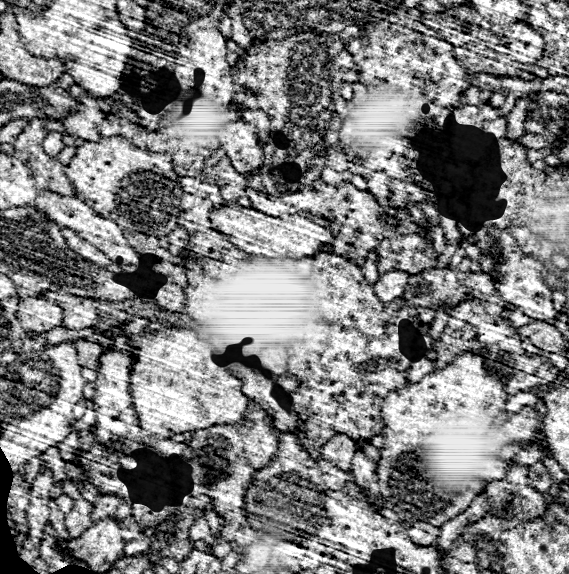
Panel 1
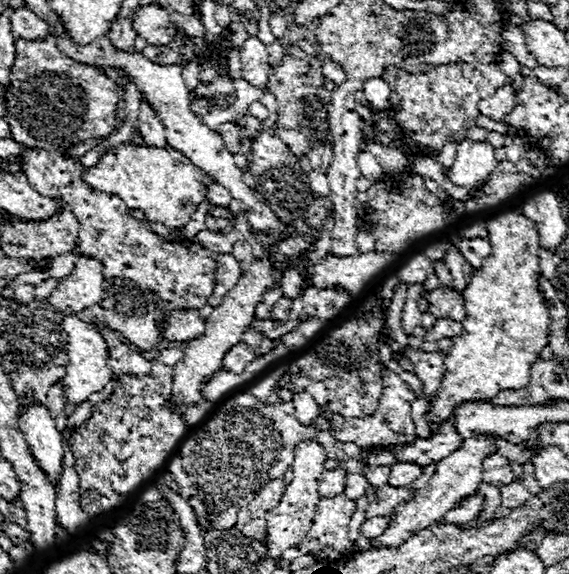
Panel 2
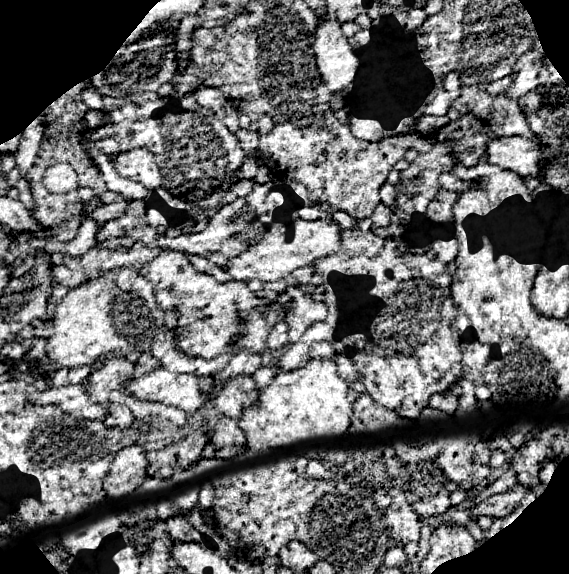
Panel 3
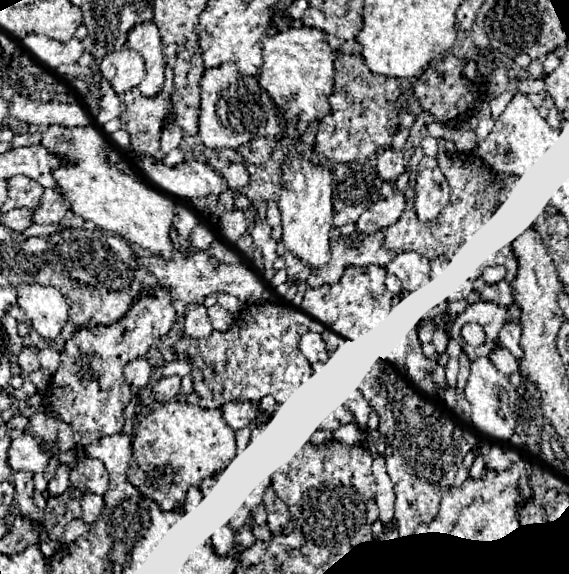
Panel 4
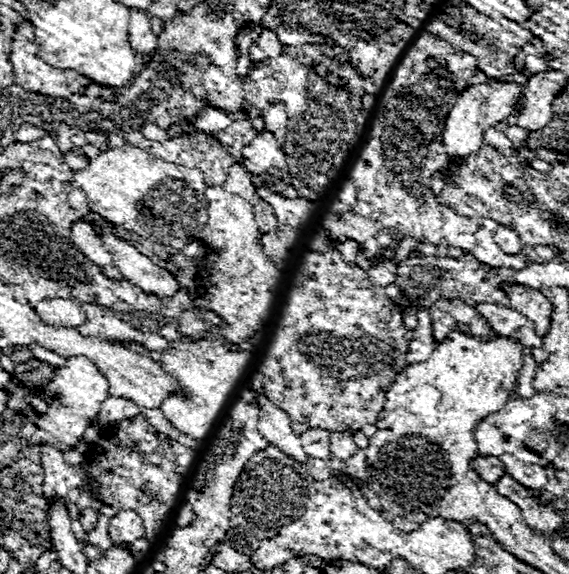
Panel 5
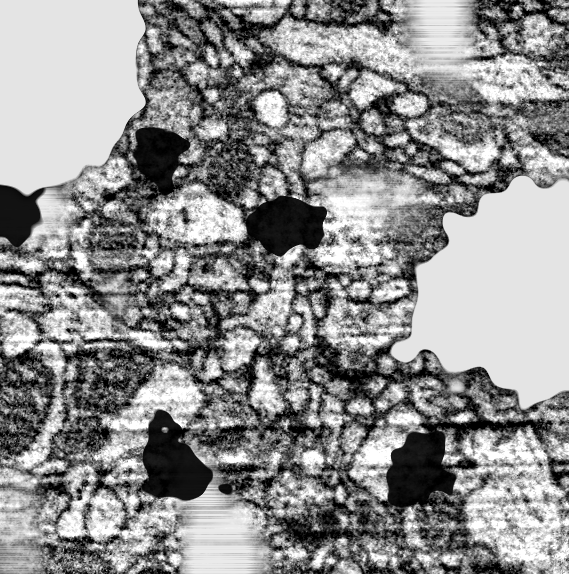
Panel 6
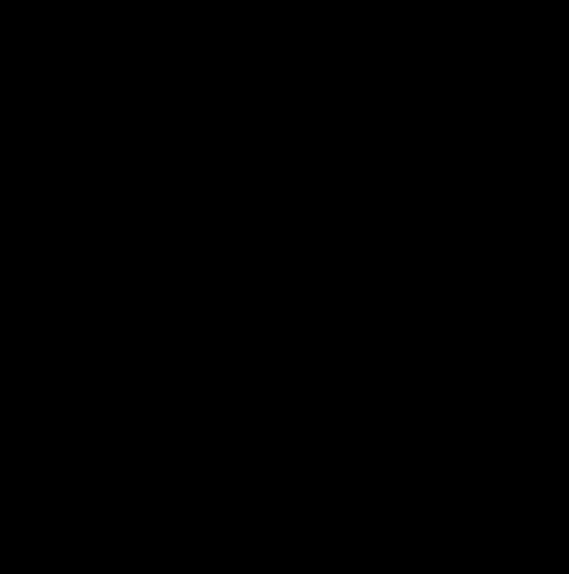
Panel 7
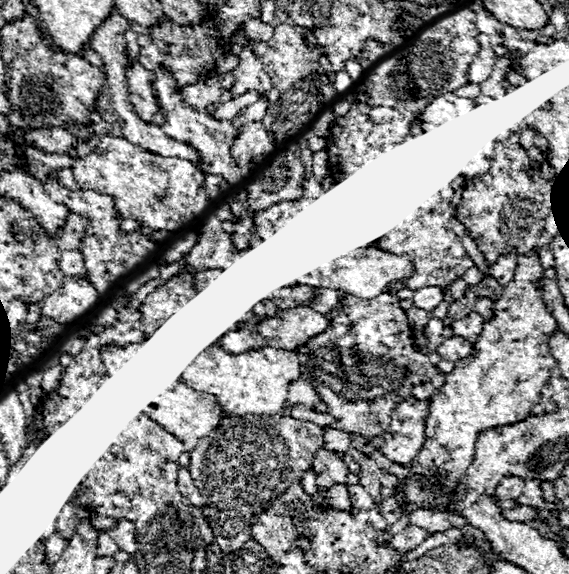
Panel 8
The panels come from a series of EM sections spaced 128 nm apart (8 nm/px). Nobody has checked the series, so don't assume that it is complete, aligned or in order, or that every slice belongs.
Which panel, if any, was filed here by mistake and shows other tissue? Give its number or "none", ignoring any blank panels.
none

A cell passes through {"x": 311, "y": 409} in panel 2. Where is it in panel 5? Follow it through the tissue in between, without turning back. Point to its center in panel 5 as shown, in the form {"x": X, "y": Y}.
{"x": 342, "y": 447}

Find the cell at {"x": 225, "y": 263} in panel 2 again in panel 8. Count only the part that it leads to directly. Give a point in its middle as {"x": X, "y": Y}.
{"x": 123, "y": 464}

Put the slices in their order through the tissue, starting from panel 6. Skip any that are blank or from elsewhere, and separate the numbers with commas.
6, 4, 1, 5, 3, 8, 2

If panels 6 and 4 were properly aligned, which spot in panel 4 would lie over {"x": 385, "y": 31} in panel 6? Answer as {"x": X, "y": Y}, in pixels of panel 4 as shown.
{"x": 556, "y": 286}

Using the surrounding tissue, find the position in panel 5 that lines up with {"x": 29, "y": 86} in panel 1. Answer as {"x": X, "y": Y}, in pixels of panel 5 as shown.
{"x": 38, "y": 92}

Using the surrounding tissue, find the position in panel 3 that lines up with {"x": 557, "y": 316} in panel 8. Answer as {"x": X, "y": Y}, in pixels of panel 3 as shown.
{"x": 498, "y": 139}

